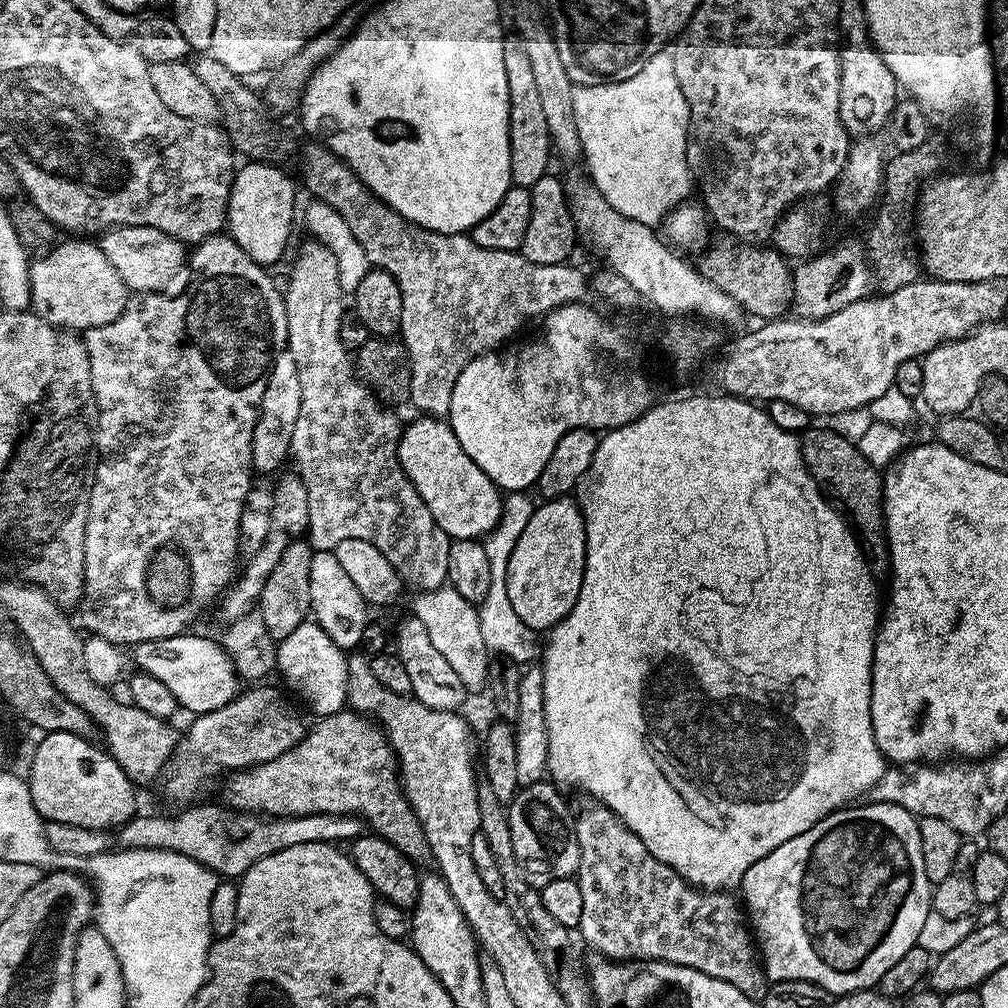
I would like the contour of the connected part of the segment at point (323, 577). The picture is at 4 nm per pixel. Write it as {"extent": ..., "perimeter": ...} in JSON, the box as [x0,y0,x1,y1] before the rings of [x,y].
{"extent":[310,551,370,650],"perimeter":[[[313,551],[312,553],[310,602],[312,603],[311,615],[315,622],[320,624],[322,630],[340,649],[352,650],[359,645],[366,626],[370,623],[370,616],[368,616],[370,604],[362,598],[362,594],[358,594],[358,586],[354,586],[354,581],[348,577],[346,570],[342,570],[335,551]]]}

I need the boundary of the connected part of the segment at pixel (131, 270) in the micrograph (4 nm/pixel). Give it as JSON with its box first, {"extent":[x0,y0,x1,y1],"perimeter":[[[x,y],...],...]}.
{"extent":[98,224,190,294],"perimeter":[[[122,224],[119,228],[110,228],[99,237],[98,243],[102,254],[110,261],[110,266],[118,270],[125,289],[136,291],[136,294],[149,292],[167,293],[171,284],[187,281],[190,276],[189,253],[183,240],[176,239],[169,232],[163,232],[150,226]]]}

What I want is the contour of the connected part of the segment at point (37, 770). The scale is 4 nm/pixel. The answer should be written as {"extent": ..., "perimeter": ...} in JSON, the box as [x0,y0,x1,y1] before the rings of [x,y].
{"extent":[26,732,137,830],"perimeter":[[[50,732],[43,739],[32,756],[32,773],[26,781],[33,804],[45,821],[116,830],[137,815],[137,789],[103,747],[95,748],[92,740],[65,732]]]}

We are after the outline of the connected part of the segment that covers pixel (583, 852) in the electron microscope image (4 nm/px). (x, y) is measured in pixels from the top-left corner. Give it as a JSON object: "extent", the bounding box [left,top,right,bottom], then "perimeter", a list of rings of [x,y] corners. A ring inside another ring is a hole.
{"extent":[575,799,769,1001],"perimeter":[[[585,799],[580,812],[575,813],[576,837],[580,847],[578,879],[582,890],[582,922],[578,935],[589,948],[597,948],[599,955],[614,960],[665,960],[671,964],[690,966],[722,978],[738,986],[746,998],[763,1001],[768,993],[769,979],[764,975],[753,933],[746,923],[741,905],[724,890],[701,890],[683,880],[666,862],[658,862],[650,850],[608,807],[598,800]]]}

